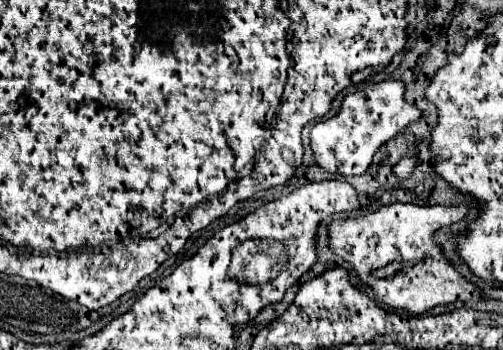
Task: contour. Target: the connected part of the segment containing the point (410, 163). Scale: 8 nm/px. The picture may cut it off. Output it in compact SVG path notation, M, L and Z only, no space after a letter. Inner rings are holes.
M409 156L409 158L399 160L399 164L393 167L393 172L397 174L397 178L405 180L405 178L409 178L409 176L413 174L413 170L415 170L419 164L421 164L419 156Z

